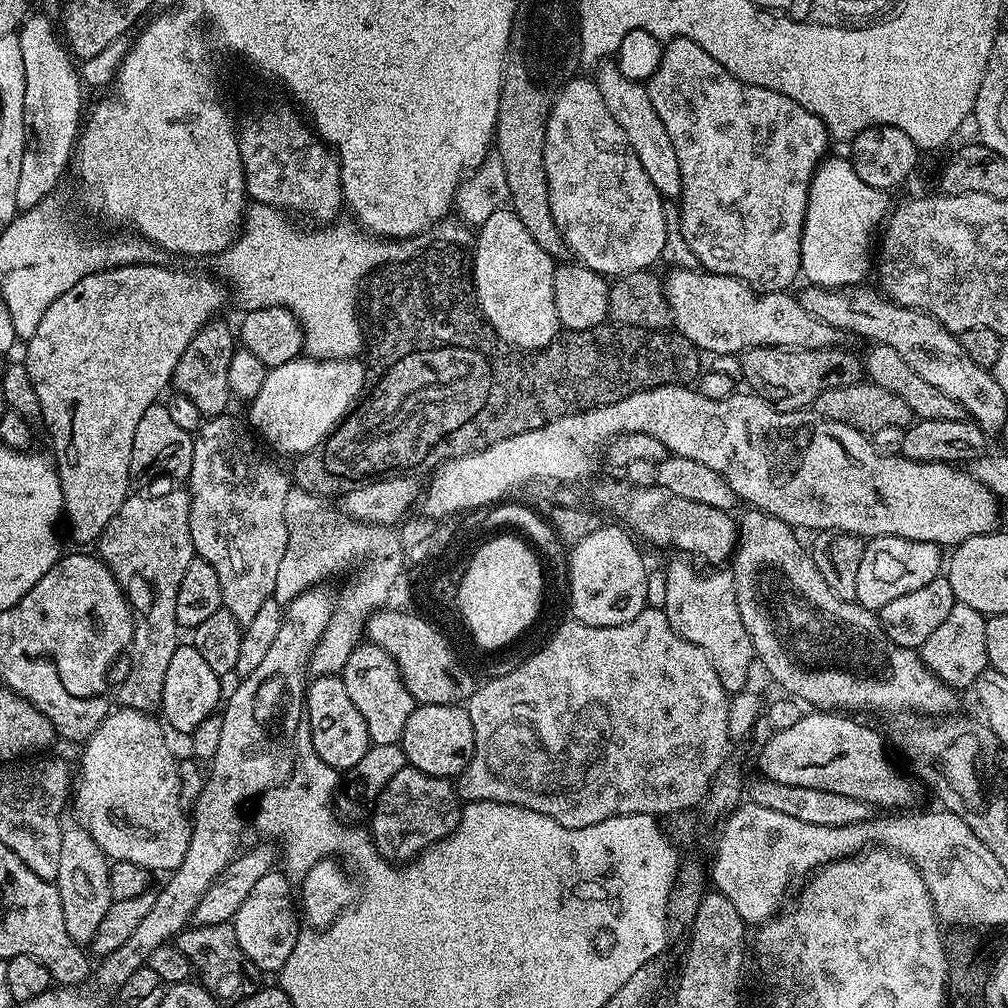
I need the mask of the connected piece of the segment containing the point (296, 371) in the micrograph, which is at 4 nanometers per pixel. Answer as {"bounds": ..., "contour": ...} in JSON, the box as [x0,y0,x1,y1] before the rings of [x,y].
{"bounds":[246,358,366,457],"contour":[[[297,358],[277,368],[269,368],[262,390],[258,390],[247,405],[246,420],[251,431],[269,449],[277,448],[288,456],[303,457],[312,449],[314,439],[329,433],[333,422],[347,416],[359,401],[366,388],[366,364],[364,368],[362,361],[360,358]]]}

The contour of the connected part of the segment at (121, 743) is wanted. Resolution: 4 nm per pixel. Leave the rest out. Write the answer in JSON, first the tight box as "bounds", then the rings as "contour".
{"bounds":[74,707,192,874],"contour":[[[125,707],[119,711],[109,711],[108,717],[92,731],[83,745],[85,748],[80,756],[80,777],[74,780],[74,804],[76,800],[83,827],[87,828],[94,842],[98,842],[109,861],[125,860],[153,873],[168,874],[180,865],[182,858],[186,858],[186,846],[192,833],[189,817],[180,804],[178,756],[172,753],[164,737],[165,729],[157,717],[155,720],[155,715]]]}

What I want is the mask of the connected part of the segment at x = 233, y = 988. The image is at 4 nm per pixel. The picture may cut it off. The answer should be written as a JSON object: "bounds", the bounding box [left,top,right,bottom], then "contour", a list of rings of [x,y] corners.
{"bounds":[174,923,262,1002],"contour":[[[231,923],[189,926],[175,937],[174,946],[191,962],[199,983],[221,1002],[235,1002],[254,994],[262,986],[262,972],[243,953]]]}

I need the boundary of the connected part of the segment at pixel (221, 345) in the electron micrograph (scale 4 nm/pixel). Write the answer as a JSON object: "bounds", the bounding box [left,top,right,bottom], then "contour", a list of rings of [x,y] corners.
{"bounds":[172,322,238,418],"contour":[[[209,322],[197,336],[186,346],[186,354],[178,358],[178,366],[172,375],[175,391],[181,396],[190,398],[194,406],[206,418],[223,416],[229,411],[228,400],[233,399],[230,390],[230,358],[238,347],[237,337],[224,324]]]}

